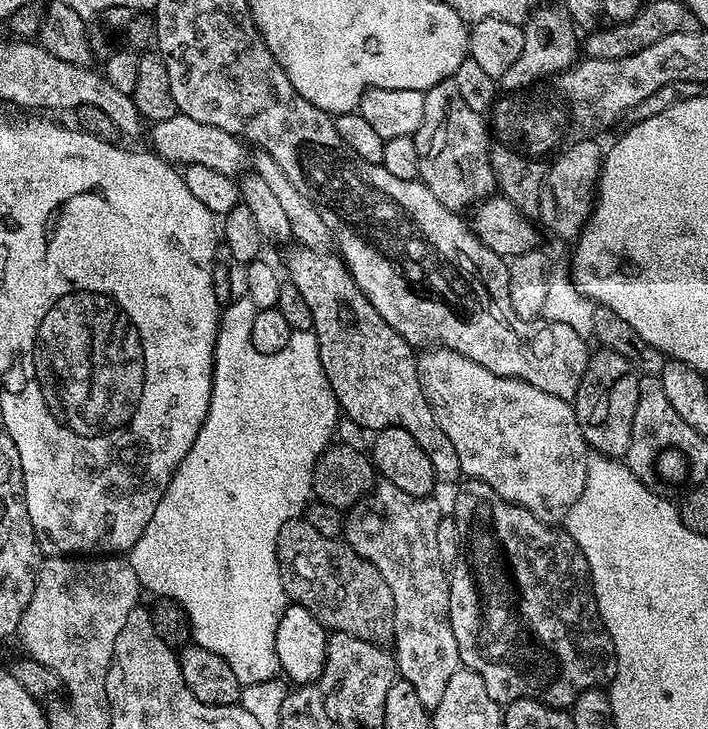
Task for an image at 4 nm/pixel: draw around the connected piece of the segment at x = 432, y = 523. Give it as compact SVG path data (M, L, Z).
M387 482L377 483L376 487L356 504L344 517L342 533L346 543L363 560L369 560L382 574L390 594L394 594L394 659L399 679L410 682L418 693L422 706L429 710L442 702L442 694L450 677L462 666L458 654L458 642L454 642L454 630L448 621L450 594L448 593L449 573L438 558L438 522L442 515L436 498L411 496L406 490Z

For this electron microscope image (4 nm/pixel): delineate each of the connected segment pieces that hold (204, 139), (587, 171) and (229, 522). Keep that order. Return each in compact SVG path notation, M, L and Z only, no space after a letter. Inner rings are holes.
M178 114L174 118L155 121L151 128L151 149L173 166L210 166L210 170L218 170L218 174L233 178L239 177L249 167L250 152L245 141L239 136L230 135L226 130L218 130L218 126L206 126L206 122L194 122L194 118Z
M577 139L573 143L545 171L537 208L545 226L558 237L569 240L580 235L594 211L604 153L595 139Z
M248 298L229 304L221 311L220 329L216 335L216 349L212 363L212 393L204 425L202 430L198 430L198 438L194 438L194 446L190 446L186 458L182 458L178 470L172 475L168 489L164 491L164 497L158 502L150 522L146 522L146 530L134 542L134 546L126 556L134 574L138 574L141 589L145 593L153 592L153 597L178 602L178 606L182 606L182 610L186 610L190 618L192 640L201 644L206 650L226 658L226 666L234 670L234 678L238 678L241 686L275 680L281 675L274 638L278 630L278 622L282 618L289 599L282 586L280 567L276 557L278 530L282 530L287 520L297 519L313 499L312 475L316 469L316 463L321 454L328 449L329 444L333 443L338 421L342 416L340 403L337 402L334 390L326 378L326 370L322 370L320 343L315 332L293 331L288 347L283 348L278 354L262 354L254 350L254 342L250 342L250 329L254 327L256 314L257 309Z

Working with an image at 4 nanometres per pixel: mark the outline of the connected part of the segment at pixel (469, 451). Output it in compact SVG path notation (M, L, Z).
M441 346L421 351L416 369L424 396L435 406L438 422L458 453L461 473L486 482L502 499L530 510L547 524L563 521L568 508L586 486L590 459L590 449L578 426L575 407L569 401L554 398L554 394L546 394L546 390L530 386L528 382L494 374L470 358Z

